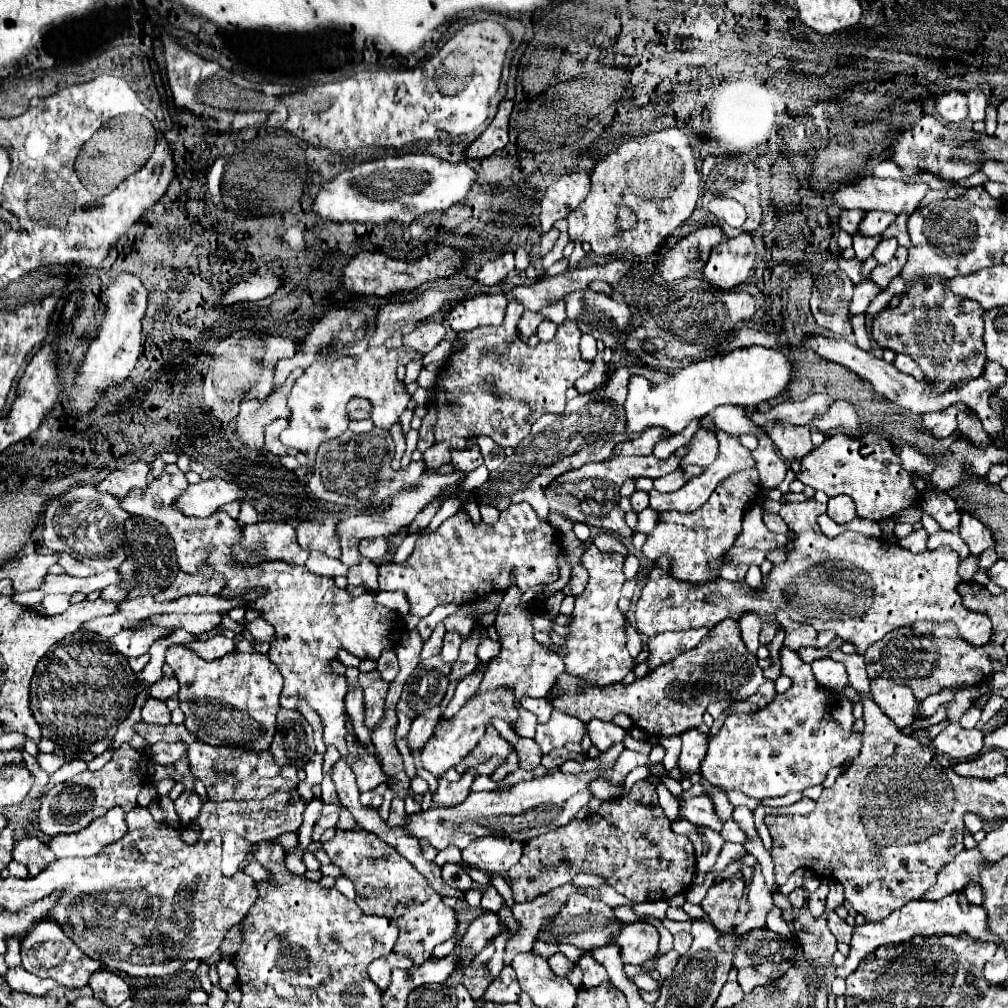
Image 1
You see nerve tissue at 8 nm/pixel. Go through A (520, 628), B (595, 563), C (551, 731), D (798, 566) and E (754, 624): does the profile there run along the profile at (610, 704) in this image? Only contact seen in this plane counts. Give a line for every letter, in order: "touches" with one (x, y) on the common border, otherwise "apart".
A: touches (559, 676)
B: touches (590, 682)
C: touches (569, 714)
D: touches (724, 619)
E: touches (744, 639)

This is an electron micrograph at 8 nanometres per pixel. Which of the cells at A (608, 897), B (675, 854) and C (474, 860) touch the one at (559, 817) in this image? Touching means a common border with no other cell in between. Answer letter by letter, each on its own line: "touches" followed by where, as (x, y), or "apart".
A: apart
B: touches (551, 830)
C: touches (496, 836)

